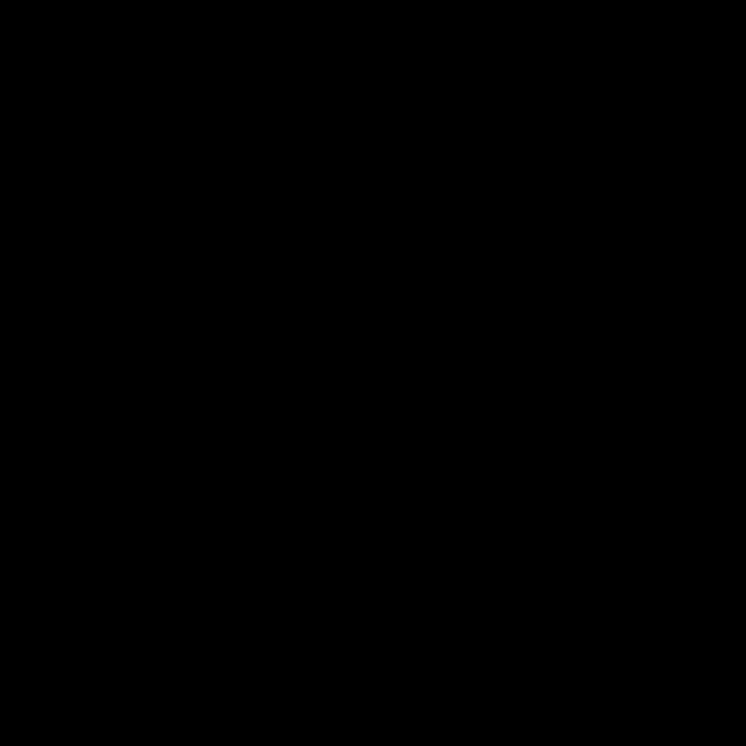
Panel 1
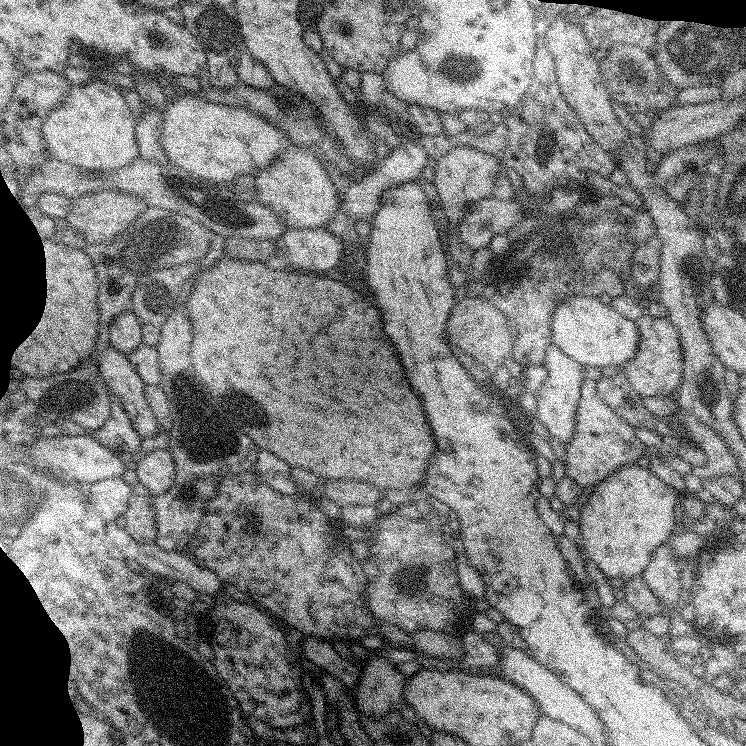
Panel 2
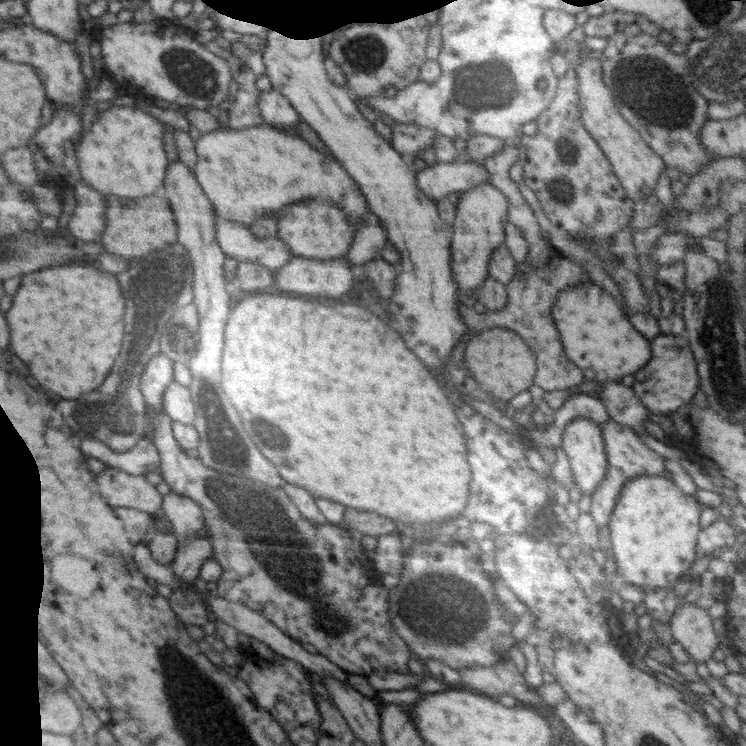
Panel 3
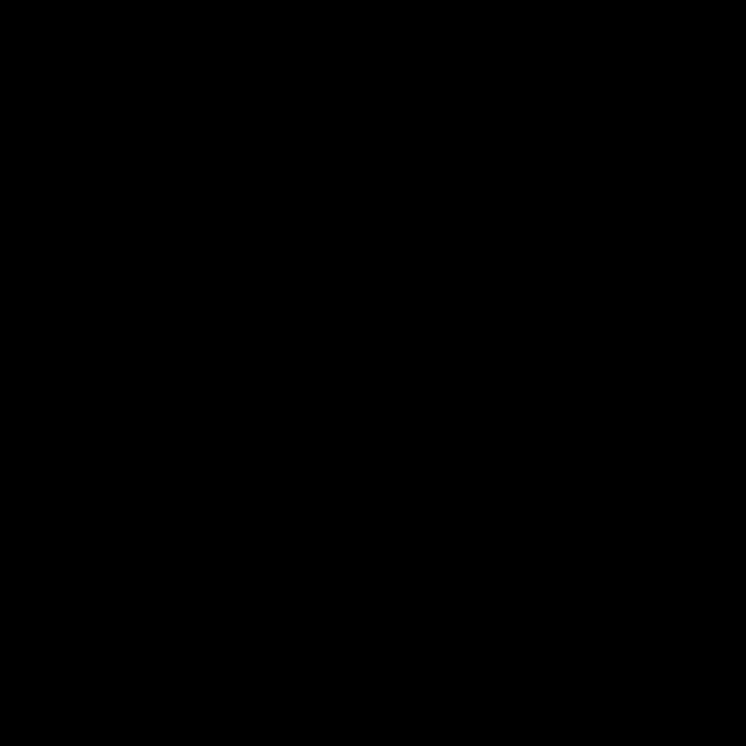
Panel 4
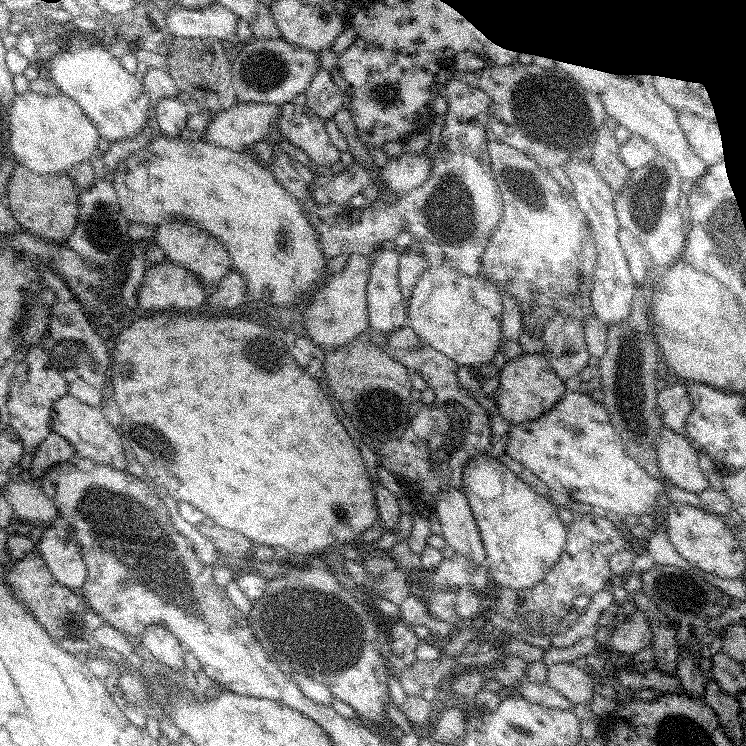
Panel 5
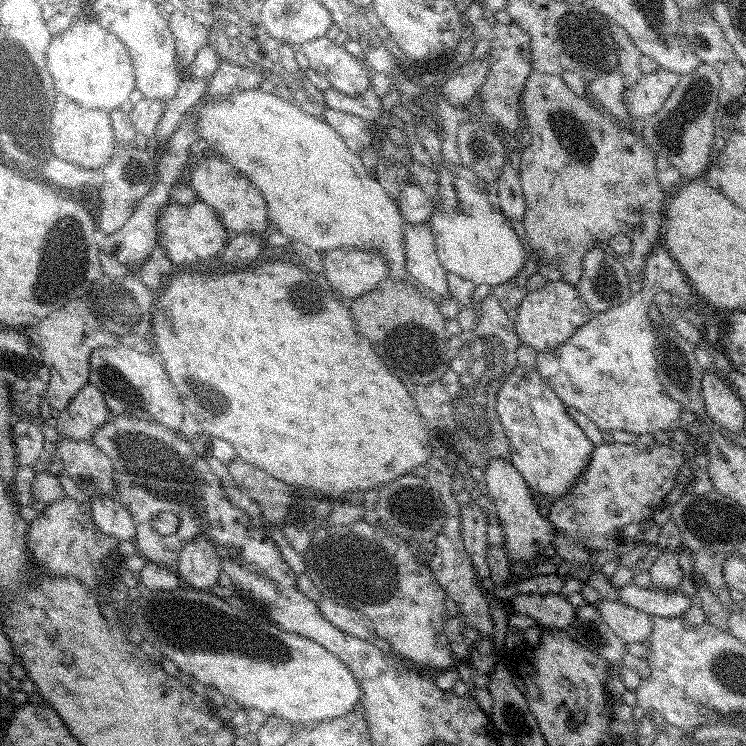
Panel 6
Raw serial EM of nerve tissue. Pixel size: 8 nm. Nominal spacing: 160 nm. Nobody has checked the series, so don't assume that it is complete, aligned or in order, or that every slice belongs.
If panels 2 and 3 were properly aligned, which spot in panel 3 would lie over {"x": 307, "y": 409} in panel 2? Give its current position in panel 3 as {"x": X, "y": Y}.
{"x": 332, "y": 434}

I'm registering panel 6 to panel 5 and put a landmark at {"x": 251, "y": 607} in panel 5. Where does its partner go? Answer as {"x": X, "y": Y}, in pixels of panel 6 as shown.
{"x": 291, "y": 544}

